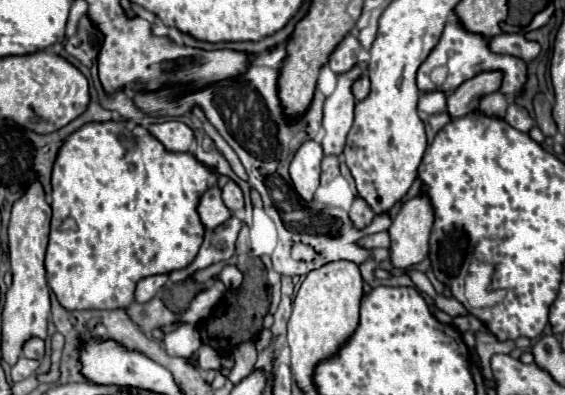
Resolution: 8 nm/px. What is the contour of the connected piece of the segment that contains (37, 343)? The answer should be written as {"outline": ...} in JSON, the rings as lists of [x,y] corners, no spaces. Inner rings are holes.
{"outline":[[[30,339],[26,345],[24,345],[24,357],[28,359],[42,359],[44,357],[44,341],[42,339]]]}

